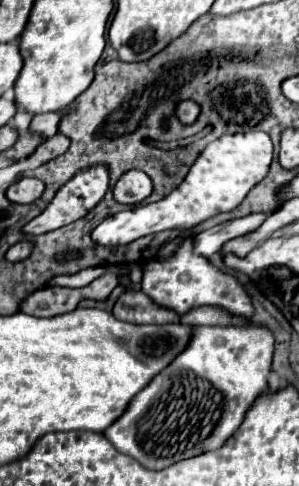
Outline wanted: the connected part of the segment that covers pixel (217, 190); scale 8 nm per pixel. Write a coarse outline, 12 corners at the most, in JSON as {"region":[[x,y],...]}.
{"region":[[267,133],[209,143],[153,205],[107,217],[114,247],[235,209],[267,177]]}

